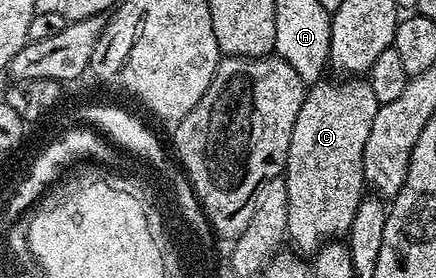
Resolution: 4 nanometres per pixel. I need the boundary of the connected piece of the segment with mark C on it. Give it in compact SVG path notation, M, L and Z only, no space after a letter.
M320 80L312 83L303 100L303 108L299 108L299 116L295 116L295 128L291 128L291 144L287 148L283 171L287 188L287 238L290 243L293 241L292 249L301 256L312 256L322 246L348 235L351 220L355 218L355 208L367 190L363 148L367 144L367 135L371 133L371 123L375 120L379 103L368 81L341 81L345 82Z

